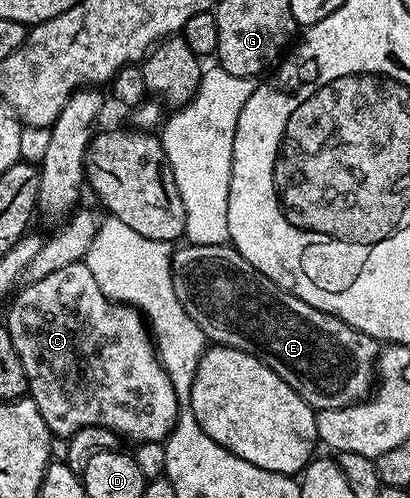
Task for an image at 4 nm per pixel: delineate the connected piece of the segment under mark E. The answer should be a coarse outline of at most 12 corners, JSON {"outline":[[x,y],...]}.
{"outline":[[180,244],[173,291],[208,342],[261,359],[318,411],[372,392],[380,342]]}

